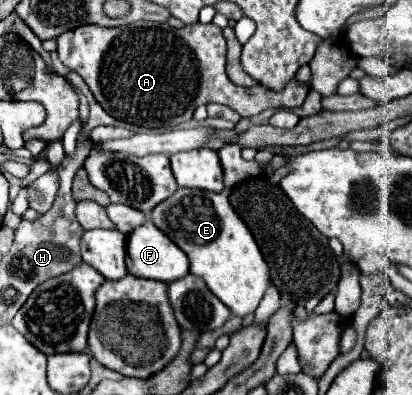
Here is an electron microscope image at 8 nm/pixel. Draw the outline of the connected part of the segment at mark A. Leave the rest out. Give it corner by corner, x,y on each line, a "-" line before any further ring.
137,22
121,28
87,24
63,32
57,38
57,54
69,70
87,82
107,114
143,128
175,128
191,120
197,106
209,102
225,104
243,118
251,118
269,106
301,106
309,92
309,86
295,80
283,92
235,86
225,74
227,44
223,32
213,22
195,22
183,28
171,28
167,22

